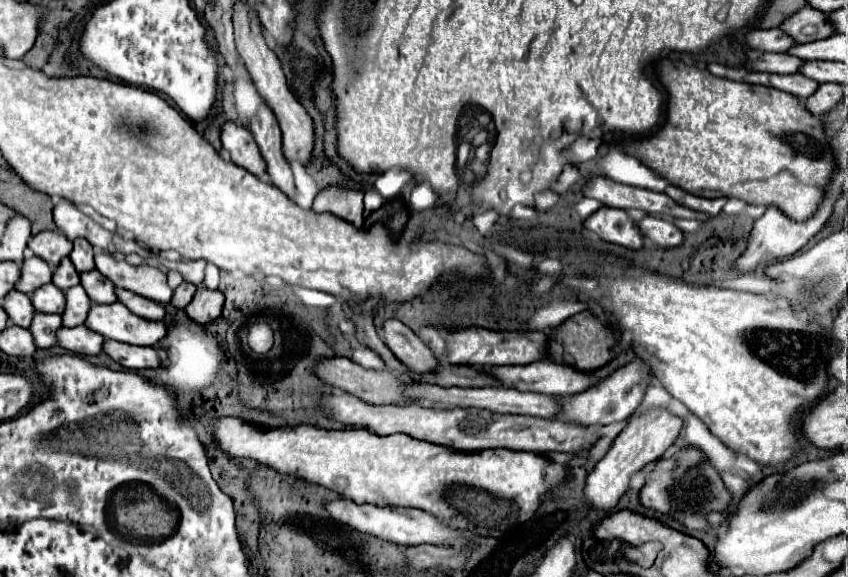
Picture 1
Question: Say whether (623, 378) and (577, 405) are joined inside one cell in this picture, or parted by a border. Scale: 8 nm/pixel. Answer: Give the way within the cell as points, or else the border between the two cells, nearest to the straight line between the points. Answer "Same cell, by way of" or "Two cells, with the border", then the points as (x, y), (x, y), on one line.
Same cell, by way of (604, 391), (579, 404)

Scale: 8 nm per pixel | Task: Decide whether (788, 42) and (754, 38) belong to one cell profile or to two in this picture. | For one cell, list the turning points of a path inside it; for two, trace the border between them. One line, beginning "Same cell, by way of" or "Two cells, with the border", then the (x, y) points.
Same cell, by way of (770, 43), (758, 34)

